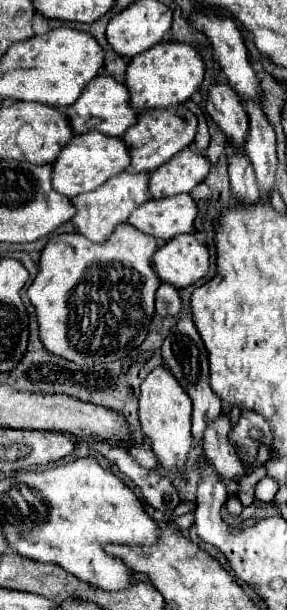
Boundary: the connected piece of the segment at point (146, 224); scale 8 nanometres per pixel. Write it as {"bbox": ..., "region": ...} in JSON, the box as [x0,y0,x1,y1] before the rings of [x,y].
{"bbox":[129,194,197,242],"region":[[[175,194],[159,200],[147,200],[143,206],[133,210],[129,224],[159,242],[167,242],[173,236],[193,232],[197,214],[197,202],[189,194]]]}

